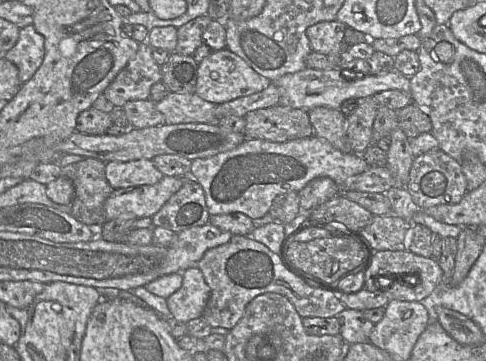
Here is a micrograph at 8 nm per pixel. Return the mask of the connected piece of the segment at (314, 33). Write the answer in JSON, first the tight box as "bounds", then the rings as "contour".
{"bounds":[306,21,347,56],"contour":[[[333,21],[318,22],[306,30],[312,51],[328,56],[340,56],[340,44],[347,27],[344,23]]]}

